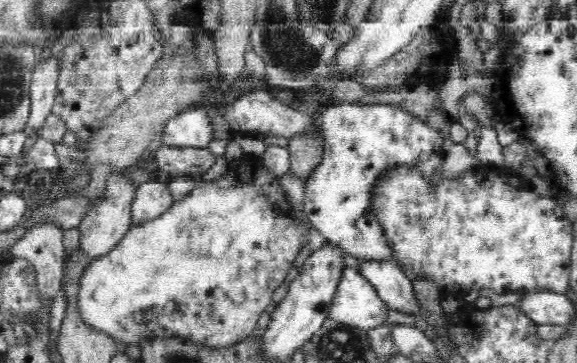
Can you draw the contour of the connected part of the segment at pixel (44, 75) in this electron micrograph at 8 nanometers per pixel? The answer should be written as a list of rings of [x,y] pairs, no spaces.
[[[50,57],[46,62],[37,64],[32,73],[29,117],[22,130],[25,135],[41,135],[46,117],[52,113],[57,79],[57,62],[54,58]]]

